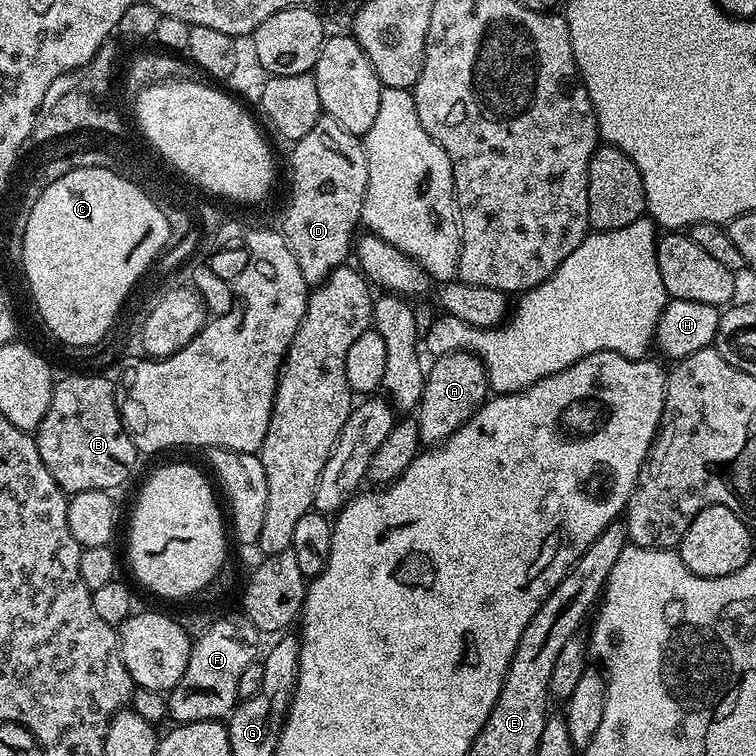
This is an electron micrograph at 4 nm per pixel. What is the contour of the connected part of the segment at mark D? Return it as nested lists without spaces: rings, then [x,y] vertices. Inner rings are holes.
[[[325,115],[306,138],[295,141],[291,148],[292,197],[284,212],[282,231],[302,278],[315,286],[336,268],[345,267],[344,259],[349,259],[353,251],[356,224],[358,228],[364,215],[368,163],[361,137],[342,130],[334,118]]]

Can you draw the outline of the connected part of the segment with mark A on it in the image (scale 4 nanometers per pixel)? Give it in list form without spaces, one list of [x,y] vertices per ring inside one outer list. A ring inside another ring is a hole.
[[[451,352],[435,357],[431,362],[432,368],[430,364],[424,377],[422,398],[414,416],[419,443],[424,446],[435,446],[453,436],[490,396],[484,364],[473,352]]]

